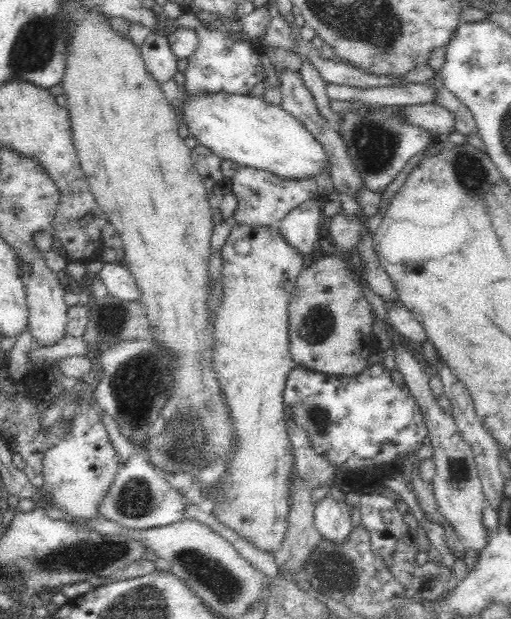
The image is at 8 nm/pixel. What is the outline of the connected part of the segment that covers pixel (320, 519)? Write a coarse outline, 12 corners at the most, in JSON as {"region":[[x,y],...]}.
{"region":[[331,496],[314,504],[321,536],[341,542],[351,530],[350,507]]}

